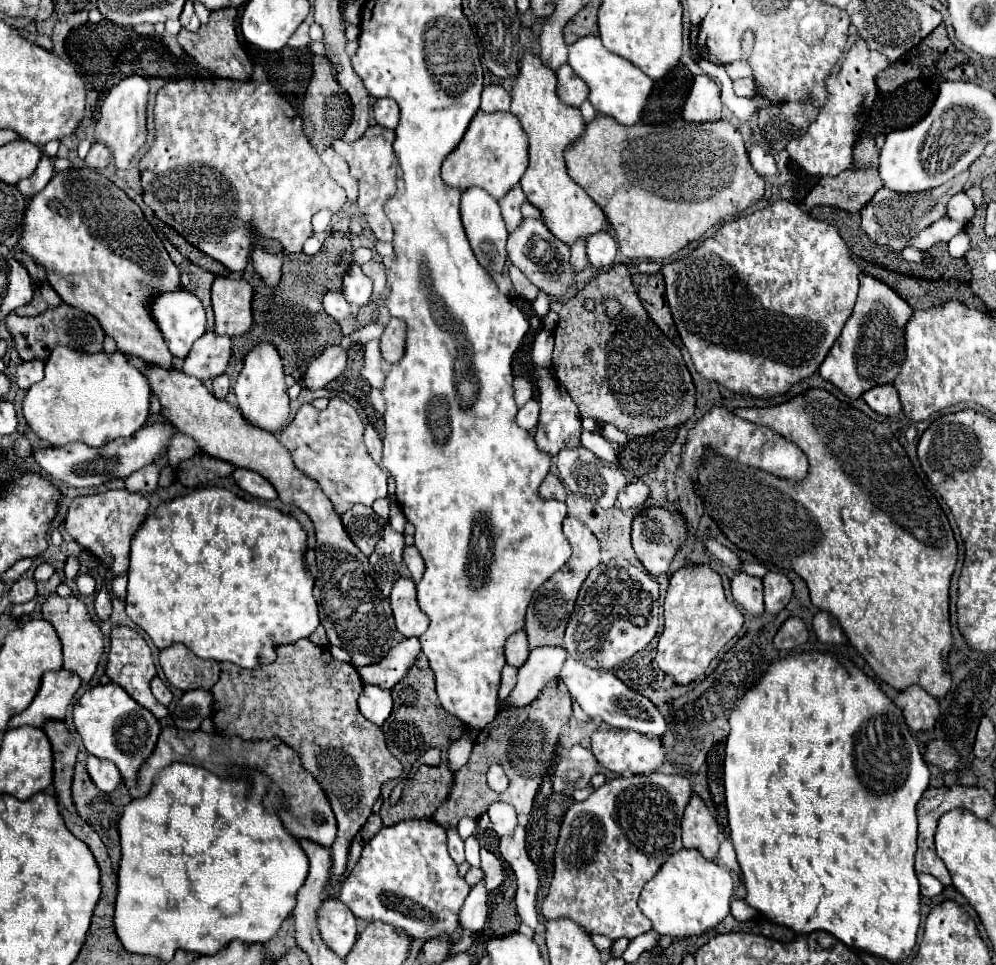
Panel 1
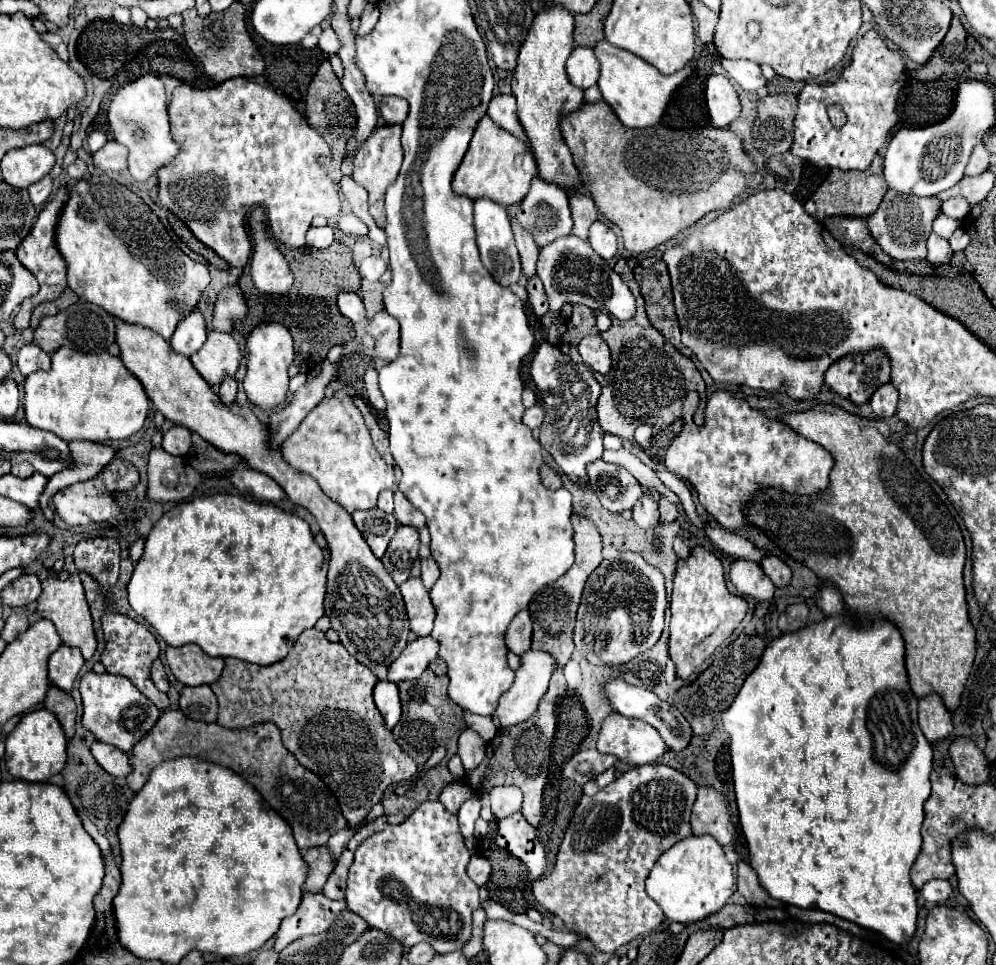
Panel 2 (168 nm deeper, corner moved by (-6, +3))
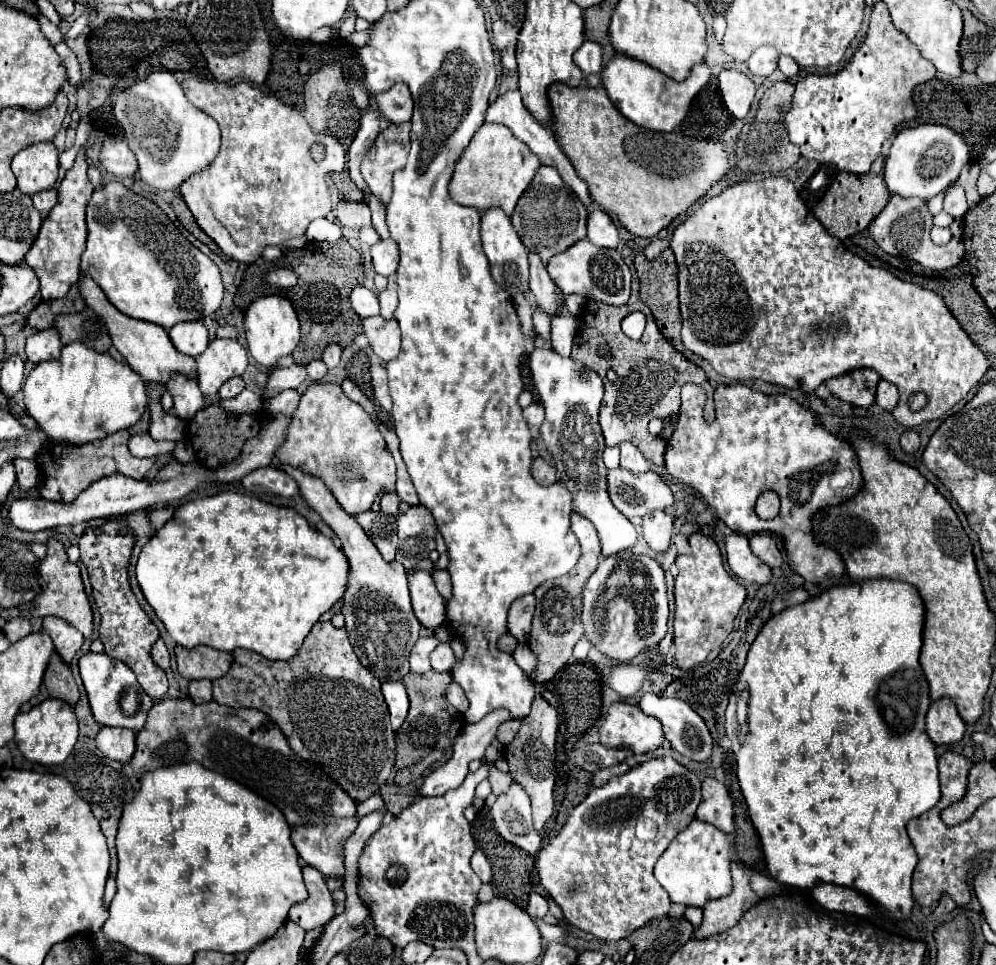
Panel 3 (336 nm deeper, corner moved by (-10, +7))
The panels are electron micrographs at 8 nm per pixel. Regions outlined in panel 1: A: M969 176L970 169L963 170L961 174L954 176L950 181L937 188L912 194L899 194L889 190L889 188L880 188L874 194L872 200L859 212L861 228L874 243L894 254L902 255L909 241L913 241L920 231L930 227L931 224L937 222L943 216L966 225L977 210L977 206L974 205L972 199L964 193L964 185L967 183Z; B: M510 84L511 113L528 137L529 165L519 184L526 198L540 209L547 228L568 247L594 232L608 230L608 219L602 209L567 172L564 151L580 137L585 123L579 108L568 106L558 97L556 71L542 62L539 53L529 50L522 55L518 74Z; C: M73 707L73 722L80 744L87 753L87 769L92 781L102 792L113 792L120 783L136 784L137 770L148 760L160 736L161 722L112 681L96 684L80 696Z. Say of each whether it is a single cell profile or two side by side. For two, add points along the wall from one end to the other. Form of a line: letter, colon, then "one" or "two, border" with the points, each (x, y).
A: two, border (963, 191), (956, 193), (946, 203), (946, 215)
B: one
C: two, border (89, 755), (109, 759), (117, 767), (123, 782)

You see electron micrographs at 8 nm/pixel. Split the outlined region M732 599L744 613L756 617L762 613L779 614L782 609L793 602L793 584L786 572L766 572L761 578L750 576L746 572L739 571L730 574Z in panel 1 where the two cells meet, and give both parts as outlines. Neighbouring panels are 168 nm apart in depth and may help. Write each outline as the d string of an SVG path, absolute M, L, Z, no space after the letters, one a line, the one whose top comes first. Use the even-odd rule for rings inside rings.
M739 571L730 574L732 599L744 613L756 617L765 613L761 578Z
M766 572L762 577L765 613L779 614L793 602L793 584L786 572Z

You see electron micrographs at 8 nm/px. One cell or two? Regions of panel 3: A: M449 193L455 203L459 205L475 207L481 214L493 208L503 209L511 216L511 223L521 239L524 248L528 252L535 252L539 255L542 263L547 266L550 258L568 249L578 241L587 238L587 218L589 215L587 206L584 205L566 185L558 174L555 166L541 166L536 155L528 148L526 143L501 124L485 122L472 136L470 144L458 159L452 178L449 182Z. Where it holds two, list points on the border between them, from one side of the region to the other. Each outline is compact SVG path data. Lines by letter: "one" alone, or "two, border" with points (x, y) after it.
A: two, border (540, 165), (526, 189), (517, 199), (511, 215)

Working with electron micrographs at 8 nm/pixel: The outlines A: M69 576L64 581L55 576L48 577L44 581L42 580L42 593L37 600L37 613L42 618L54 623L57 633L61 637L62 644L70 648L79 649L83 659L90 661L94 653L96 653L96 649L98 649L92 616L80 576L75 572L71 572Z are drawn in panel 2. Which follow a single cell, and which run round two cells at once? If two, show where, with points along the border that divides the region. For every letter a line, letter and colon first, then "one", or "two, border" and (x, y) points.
A: one

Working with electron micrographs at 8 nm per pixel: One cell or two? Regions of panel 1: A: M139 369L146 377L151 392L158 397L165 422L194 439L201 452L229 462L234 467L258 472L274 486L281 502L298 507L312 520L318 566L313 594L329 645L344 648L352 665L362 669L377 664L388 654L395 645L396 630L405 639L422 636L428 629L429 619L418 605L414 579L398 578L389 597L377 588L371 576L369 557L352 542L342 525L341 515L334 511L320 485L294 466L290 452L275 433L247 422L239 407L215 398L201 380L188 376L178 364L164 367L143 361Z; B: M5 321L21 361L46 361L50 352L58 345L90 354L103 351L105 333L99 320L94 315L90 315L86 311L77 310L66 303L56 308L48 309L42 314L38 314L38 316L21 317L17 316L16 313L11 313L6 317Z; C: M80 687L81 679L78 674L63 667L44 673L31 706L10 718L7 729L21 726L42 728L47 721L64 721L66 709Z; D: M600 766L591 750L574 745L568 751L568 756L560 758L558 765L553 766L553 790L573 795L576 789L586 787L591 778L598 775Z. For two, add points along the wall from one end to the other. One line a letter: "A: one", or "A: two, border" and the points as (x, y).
A: two, border (389, 597), (388, 600), (397, 629)
B: one
C: one
D: one

